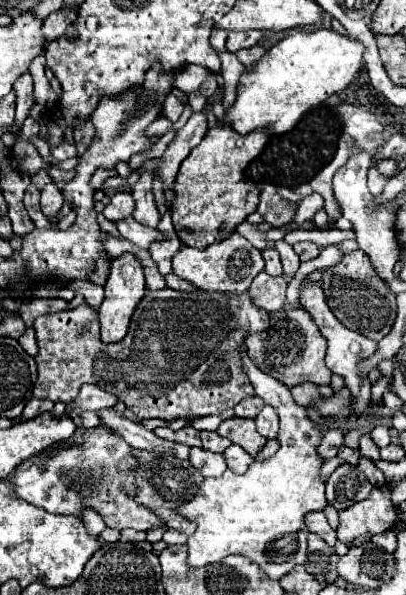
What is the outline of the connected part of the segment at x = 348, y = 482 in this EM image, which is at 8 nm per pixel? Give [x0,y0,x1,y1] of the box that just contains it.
[327,464,373,510]

